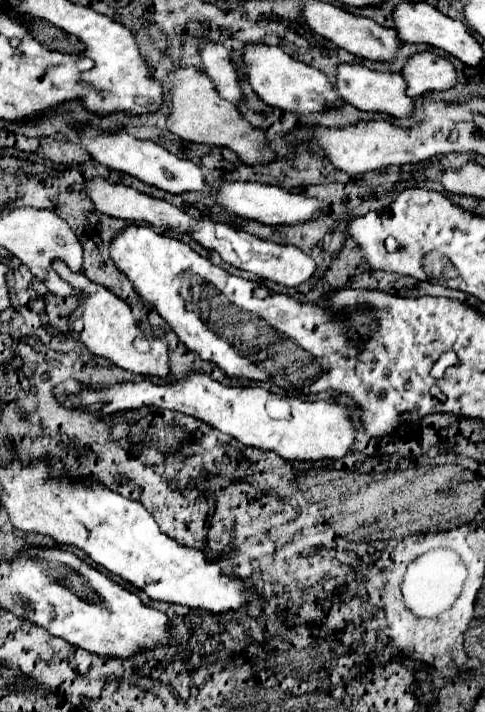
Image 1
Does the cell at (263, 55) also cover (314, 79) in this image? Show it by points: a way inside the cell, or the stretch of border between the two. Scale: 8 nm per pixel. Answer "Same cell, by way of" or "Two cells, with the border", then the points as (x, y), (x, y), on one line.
Same cell, by way of (290, 72)

